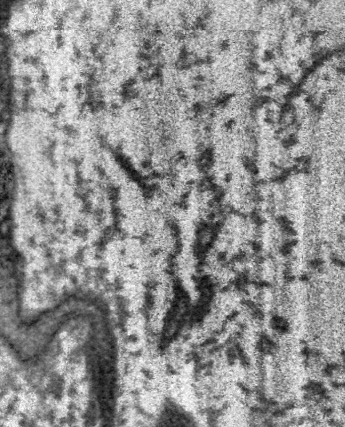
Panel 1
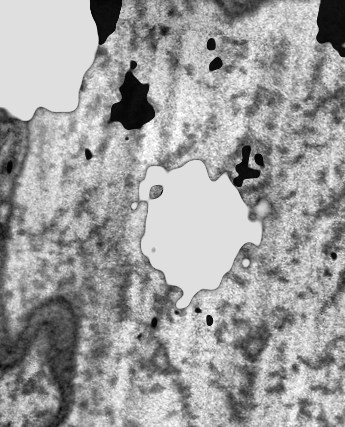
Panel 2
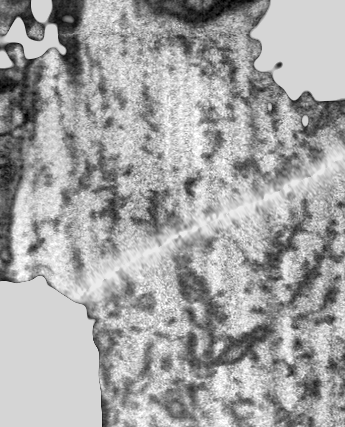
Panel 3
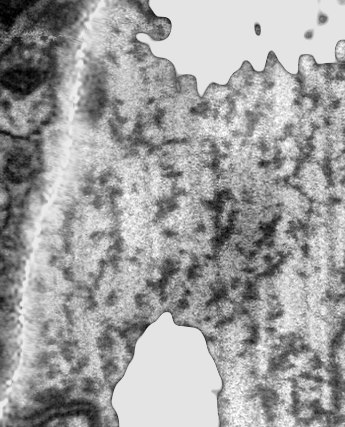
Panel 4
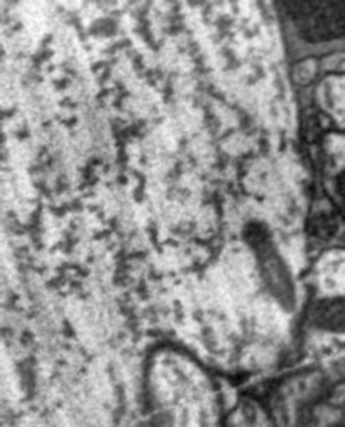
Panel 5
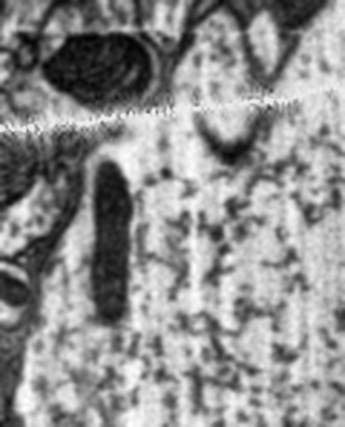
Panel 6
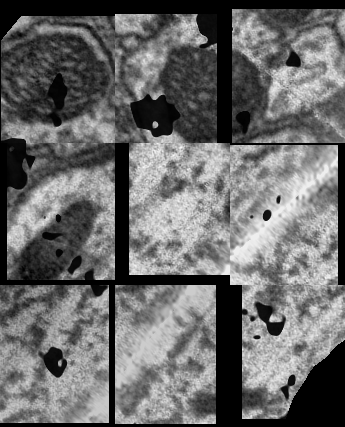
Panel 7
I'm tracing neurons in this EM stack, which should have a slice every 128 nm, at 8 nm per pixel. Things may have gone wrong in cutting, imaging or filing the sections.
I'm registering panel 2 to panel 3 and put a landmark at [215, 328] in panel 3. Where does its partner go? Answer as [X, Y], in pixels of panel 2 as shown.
[189, 336]

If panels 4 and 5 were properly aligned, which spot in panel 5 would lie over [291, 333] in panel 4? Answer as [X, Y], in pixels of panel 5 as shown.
[23, 131]

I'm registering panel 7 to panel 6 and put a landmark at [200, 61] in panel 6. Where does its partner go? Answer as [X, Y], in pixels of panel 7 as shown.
[293, 134]

